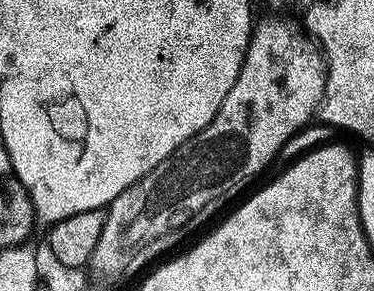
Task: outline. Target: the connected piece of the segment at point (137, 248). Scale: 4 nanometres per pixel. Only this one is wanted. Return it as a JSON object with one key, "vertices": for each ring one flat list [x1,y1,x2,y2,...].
{"vertices":[[273,17,270,23,258,22,253,28,253,36,249,38,249,48,245,54,243,61,243,69,239,69,239,77,235,81,235,85,231,85,231,93,227,93,223,105,219,105,219,113,215,113,215,117,211,121,211,125,207,125,207,129,203,129,199,133,195,133,195,137,191,137,183,145,179,145,179,149,175,149,175,153,171,153,171,157,167,157,167,161,163,161,159,165,155,165,155,169,151,169,151,173,147,173,138,183,131,185,127,189,123,189,123,193,119,193,119,197,115,197,115,201,109,204,105,217,105,225,103,227,103,237,99,237,99,245,96,246,93,254,93,263,105,275,125,275,128,271,137,271,144,263,152,264,154,261,160,260,164,251,169,251,188,231,196,229,200,223,208,221,213,211,217,211,236,191,241,191,248,185,249,179,253,179,269,162,280,156,284,143,287,142,294,134,302,128,310,126,309,119,318,114,321,98,325,92,325,70,323,61,319,56,318,50,306,39,300,30,296,31,289,23,284,23,284,18]]}

